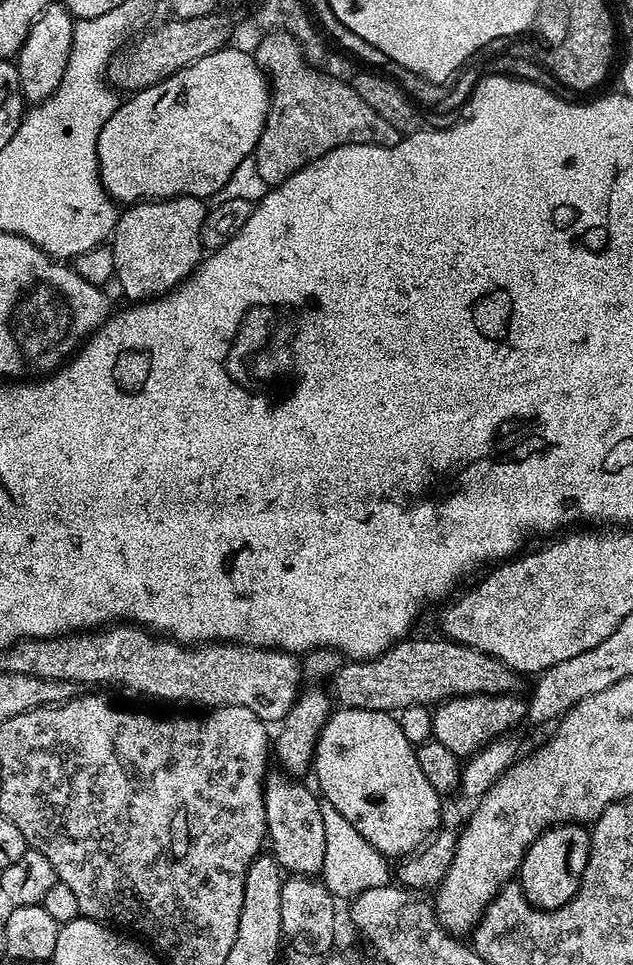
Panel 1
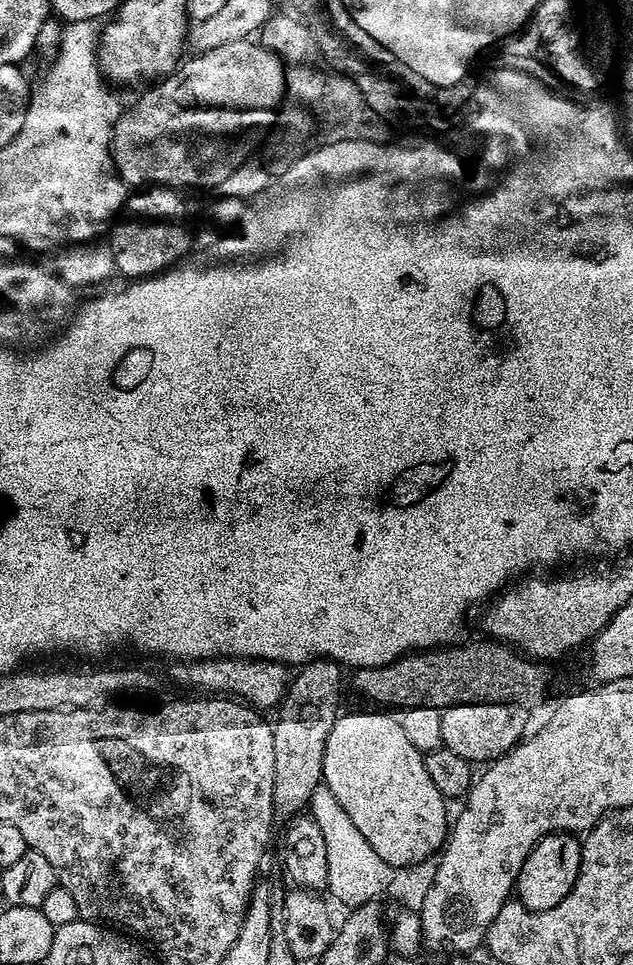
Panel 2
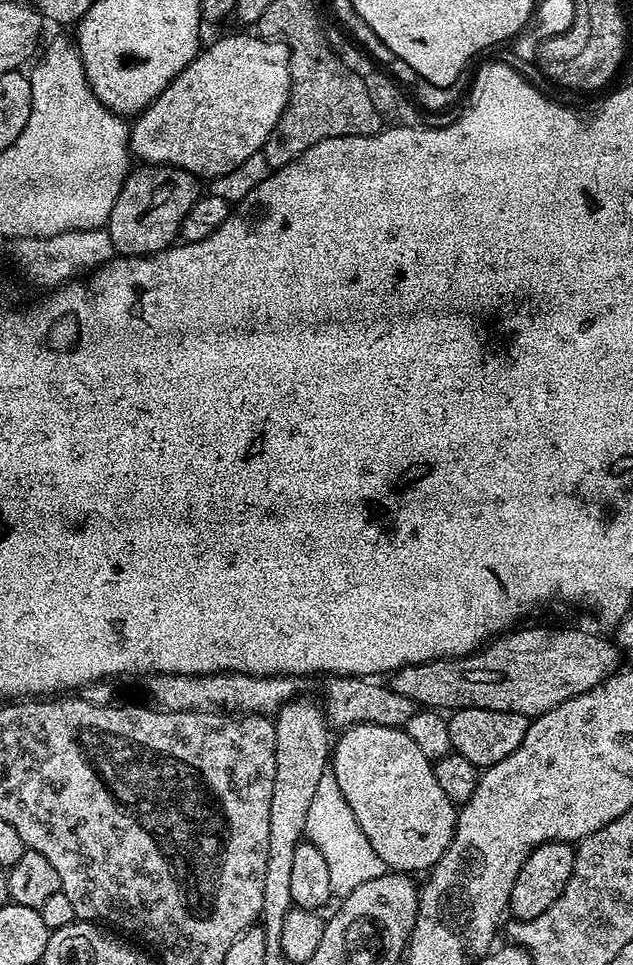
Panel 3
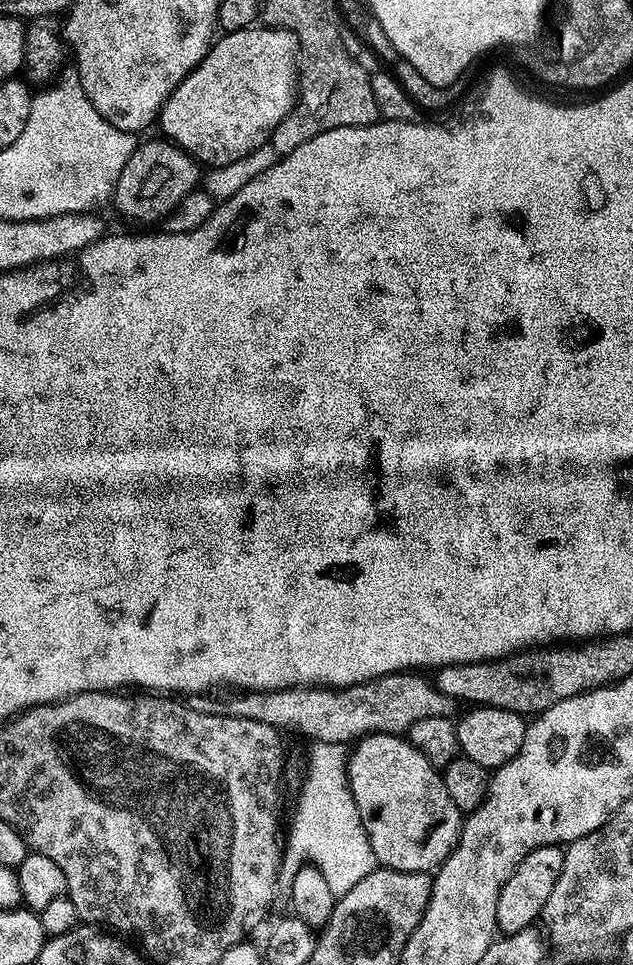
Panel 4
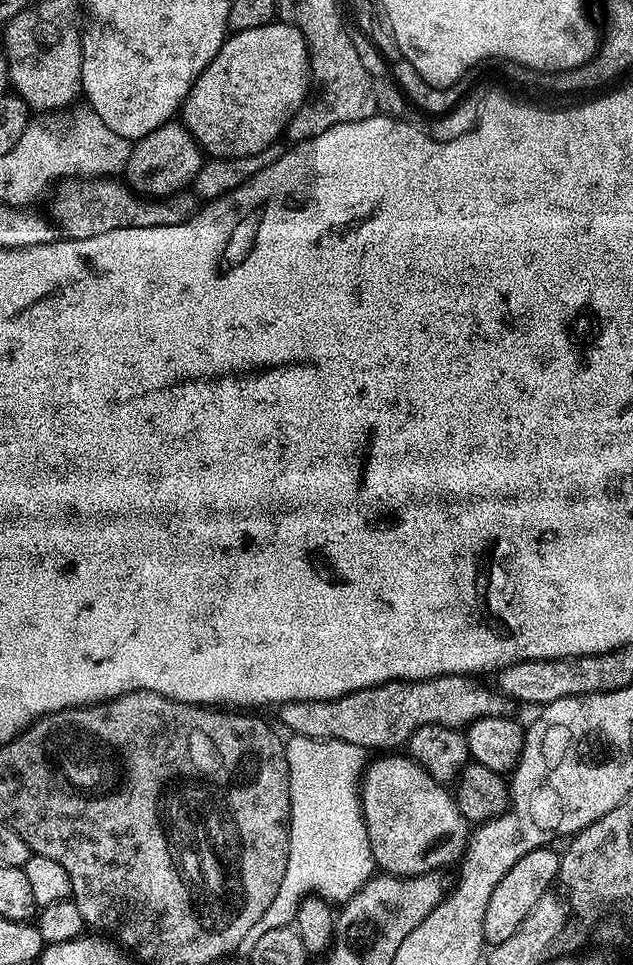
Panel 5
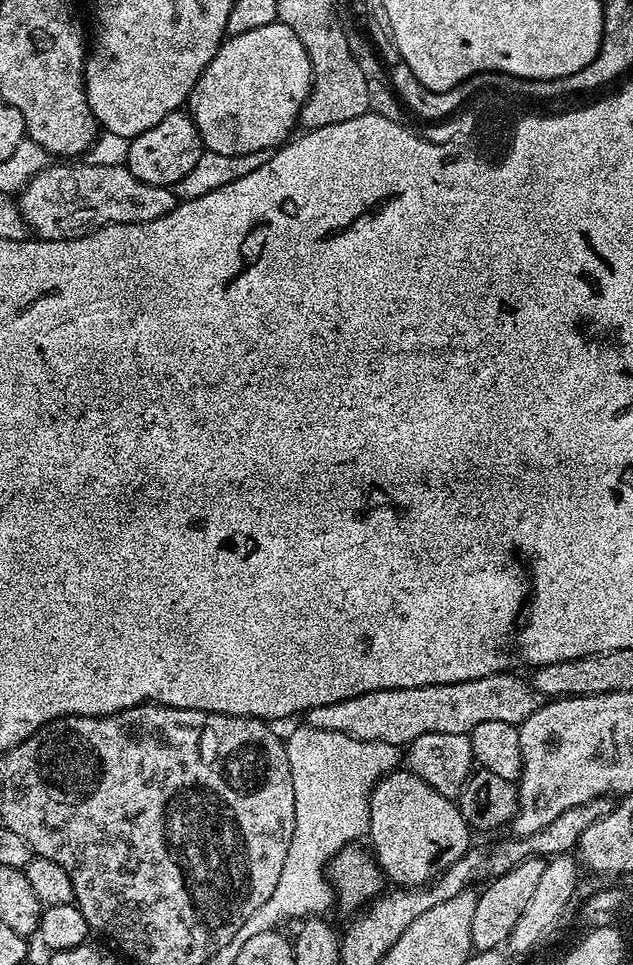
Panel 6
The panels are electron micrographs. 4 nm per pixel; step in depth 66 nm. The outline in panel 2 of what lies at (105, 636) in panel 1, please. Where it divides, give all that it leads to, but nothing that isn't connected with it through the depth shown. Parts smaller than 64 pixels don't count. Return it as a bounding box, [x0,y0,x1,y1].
[171,656,290,709]

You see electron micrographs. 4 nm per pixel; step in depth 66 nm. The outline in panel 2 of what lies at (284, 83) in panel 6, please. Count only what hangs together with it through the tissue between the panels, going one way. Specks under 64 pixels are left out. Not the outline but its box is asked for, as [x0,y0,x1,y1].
[112,39,286,189]

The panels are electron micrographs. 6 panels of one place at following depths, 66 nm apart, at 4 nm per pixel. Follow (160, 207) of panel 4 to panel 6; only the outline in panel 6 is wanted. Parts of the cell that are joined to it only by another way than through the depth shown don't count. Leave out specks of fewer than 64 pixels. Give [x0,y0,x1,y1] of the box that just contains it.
[126,110,204,186]

